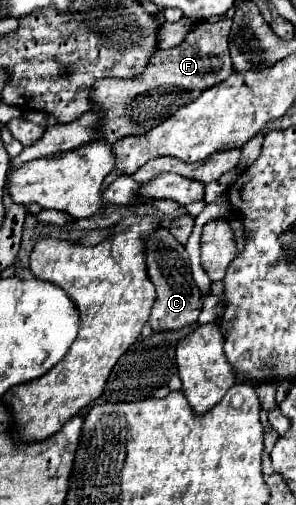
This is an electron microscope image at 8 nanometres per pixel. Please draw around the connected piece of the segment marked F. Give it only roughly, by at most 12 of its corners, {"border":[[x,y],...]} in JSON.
{"border":[[232,21],[198,23],[134,79],[100,79],[108,143],[142,135],[232,73]]}

